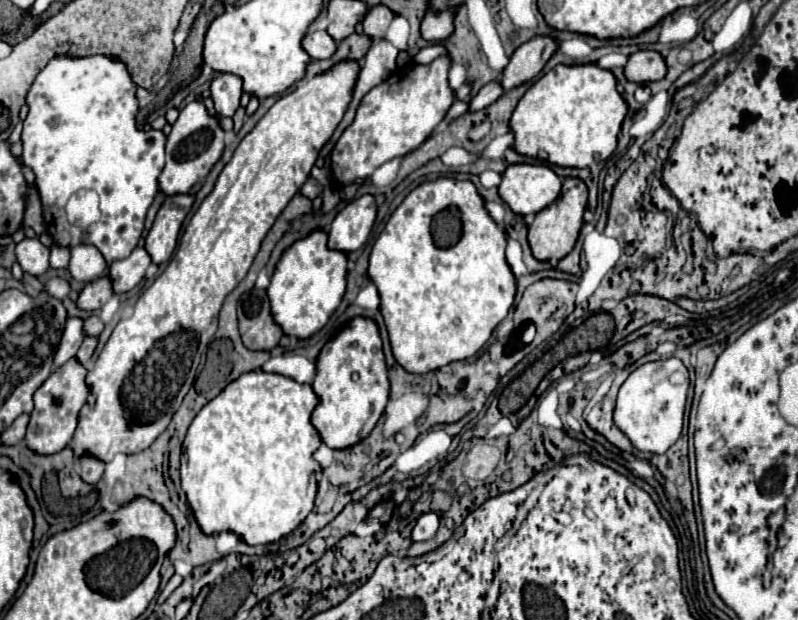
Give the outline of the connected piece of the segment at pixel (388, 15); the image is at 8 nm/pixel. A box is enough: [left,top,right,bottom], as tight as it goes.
[363,6,393,42]

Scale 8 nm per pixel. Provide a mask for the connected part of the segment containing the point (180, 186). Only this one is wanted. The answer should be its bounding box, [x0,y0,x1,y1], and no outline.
[159,102,223,196]

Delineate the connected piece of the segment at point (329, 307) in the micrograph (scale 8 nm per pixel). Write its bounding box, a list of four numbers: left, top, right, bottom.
[267,232,347,340]

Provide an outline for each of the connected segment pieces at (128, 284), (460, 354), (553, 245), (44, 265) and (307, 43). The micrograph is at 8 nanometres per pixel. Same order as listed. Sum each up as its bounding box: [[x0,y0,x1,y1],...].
[[109,248,151,294],[369,178,515,372],[529,178,587,262],[15,238,49,276],[303,30,337,60]]

